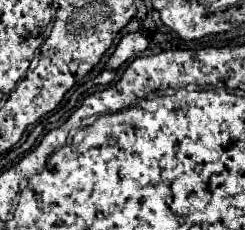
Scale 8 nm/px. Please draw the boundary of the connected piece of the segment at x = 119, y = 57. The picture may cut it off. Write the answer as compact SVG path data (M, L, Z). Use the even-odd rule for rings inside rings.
M140 31L126 33L126 35L118 41L118 45L116 45L114 53L110 55L110 59L106 61L106 67L112 69L112 71L116 71L116 69L122 67L130 57L136 57L136 55L142 53L146 47L148 47L148 39L146 39Z

